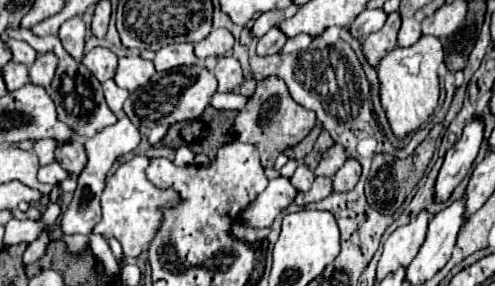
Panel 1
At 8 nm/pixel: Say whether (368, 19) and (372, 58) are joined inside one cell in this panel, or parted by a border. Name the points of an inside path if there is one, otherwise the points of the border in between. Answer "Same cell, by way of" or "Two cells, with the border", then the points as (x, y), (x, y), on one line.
Two cells, with the border (361, 43), (362, 41), (365, 41), (366, 37), (369, 37), (369, 34), (377, 32), (377, 30), (380, 30), (385, 25), (388, 15)

